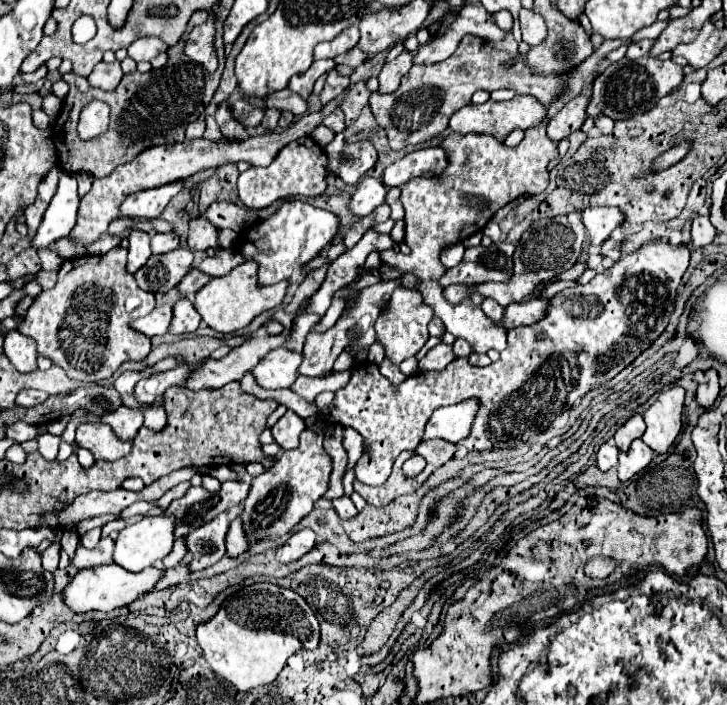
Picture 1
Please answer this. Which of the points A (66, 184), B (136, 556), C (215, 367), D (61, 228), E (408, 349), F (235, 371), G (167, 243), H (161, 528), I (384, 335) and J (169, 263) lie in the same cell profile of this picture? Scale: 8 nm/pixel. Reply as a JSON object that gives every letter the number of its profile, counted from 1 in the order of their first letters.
{"A":1,"B":2,"C":3,"D":1,"E":4,"F":3,"G":5,"H":2,"I":4,"J":6}

